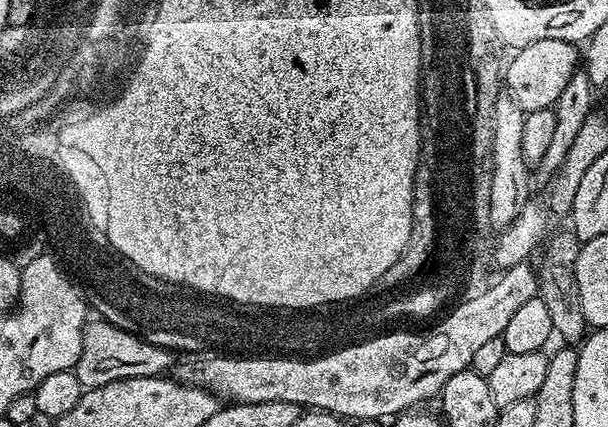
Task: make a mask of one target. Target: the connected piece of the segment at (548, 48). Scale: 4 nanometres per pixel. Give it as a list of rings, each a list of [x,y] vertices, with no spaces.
[[[531,41],[512,55],[513,60],[508,60],[503,71],[503,87],[517,102],[517,108],[526,113],[560,104],[571,77],[579,70],[578,44],[567,41]]]

